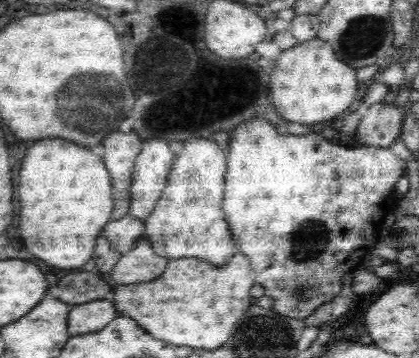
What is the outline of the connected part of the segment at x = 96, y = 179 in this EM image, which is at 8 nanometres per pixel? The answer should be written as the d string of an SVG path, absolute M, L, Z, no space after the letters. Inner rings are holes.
M45 139L37 141L25 155L23 169L21 169L21 201L27 209L23 209L21 219L21 237L29 253L35 257L55 265L55 267L81 267L85 265L95 251L95 239L101 235L103 227L111 221L113 213L113 188L111 176L102 158L97 154L83 149L75 143L61 141L61 139Z

